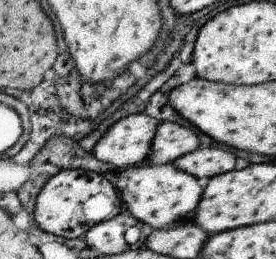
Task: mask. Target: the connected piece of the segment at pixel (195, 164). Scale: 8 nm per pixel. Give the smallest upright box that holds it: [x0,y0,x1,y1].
[172,146,235,178]

